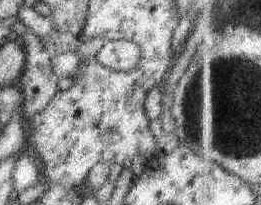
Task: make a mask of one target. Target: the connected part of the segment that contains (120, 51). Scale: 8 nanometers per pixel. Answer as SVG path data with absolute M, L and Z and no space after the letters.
M114 39L98 46L94 59L102 67L128 73L137 67L141 59L141 50L135 42Z

